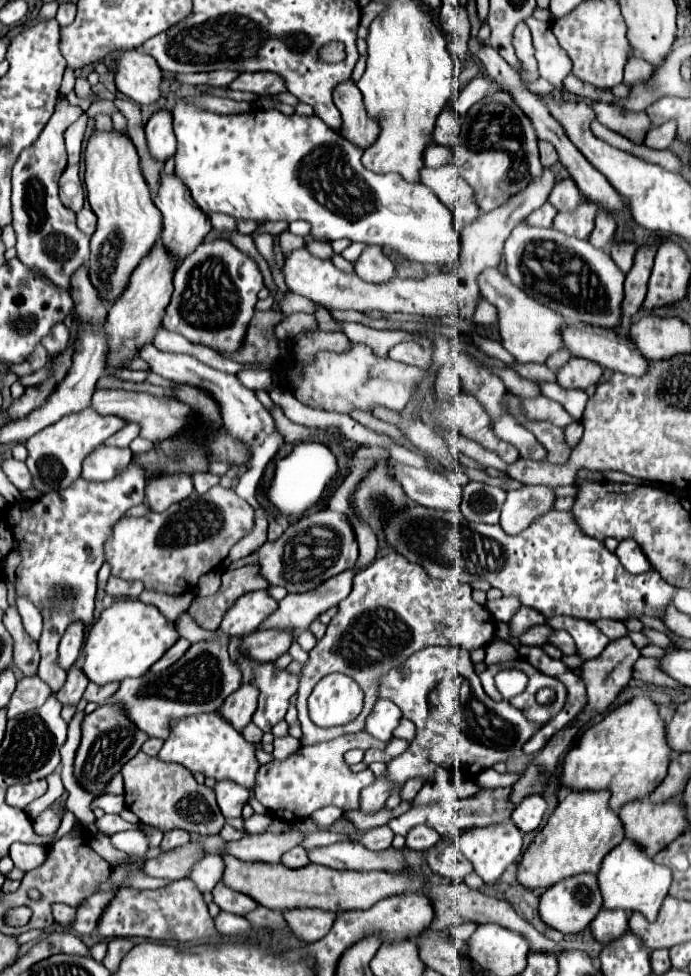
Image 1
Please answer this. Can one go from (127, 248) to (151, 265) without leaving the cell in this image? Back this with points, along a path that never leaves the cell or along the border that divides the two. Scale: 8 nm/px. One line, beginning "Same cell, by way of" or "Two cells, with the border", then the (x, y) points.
Two cells, with the border (107, 305), (113, 304), (123, 294), (123, 291), (127, 289), (130, 283), (131, 275), (135, 272), (135, 269), (159, 241)

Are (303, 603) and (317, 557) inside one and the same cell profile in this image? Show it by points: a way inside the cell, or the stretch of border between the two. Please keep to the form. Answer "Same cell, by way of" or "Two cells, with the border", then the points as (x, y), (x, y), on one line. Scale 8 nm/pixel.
Two cells, with the border (288, 594), (312, 591), (331, 577), (353, 568)

